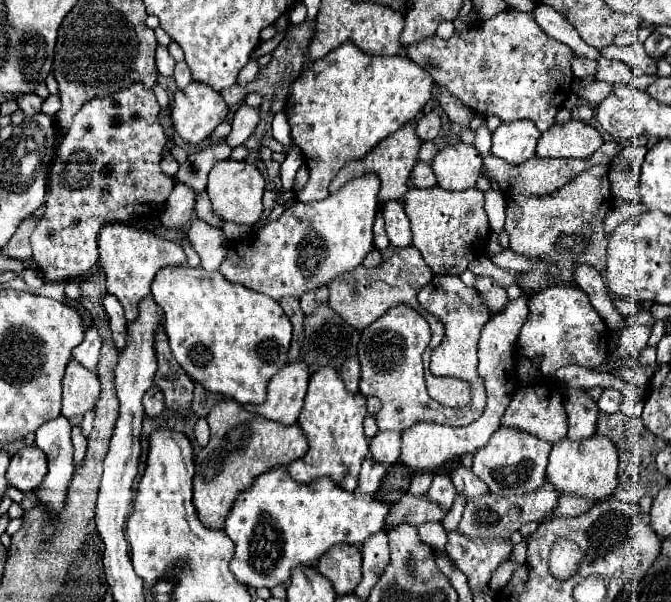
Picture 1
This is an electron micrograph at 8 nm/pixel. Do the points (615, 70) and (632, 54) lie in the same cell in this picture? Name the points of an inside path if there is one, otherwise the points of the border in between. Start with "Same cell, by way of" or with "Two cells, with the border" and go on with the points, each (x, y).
Two cells, with the border (602, 56), (606, 57), (607, 59), (623, 61), (623, 63), (627, 64), (627, 67), (629, 67), (629, 69), (634, 73), (634, 75)

